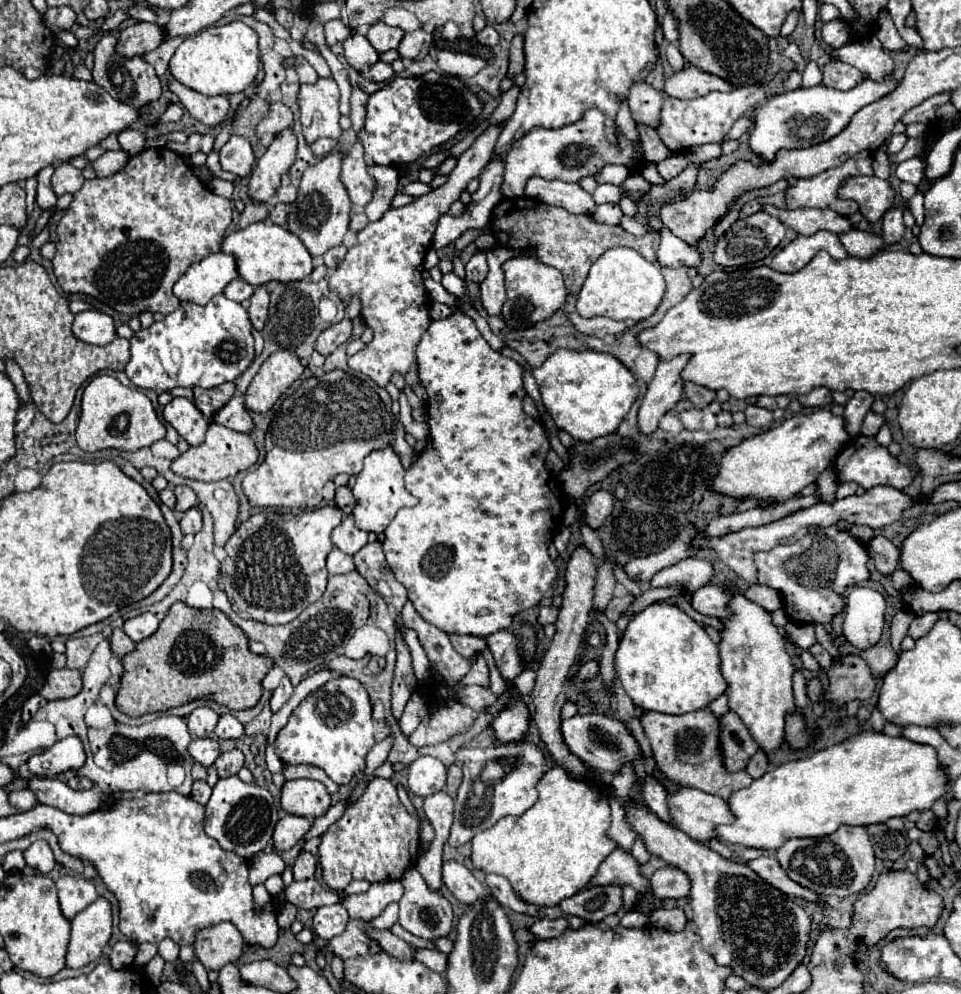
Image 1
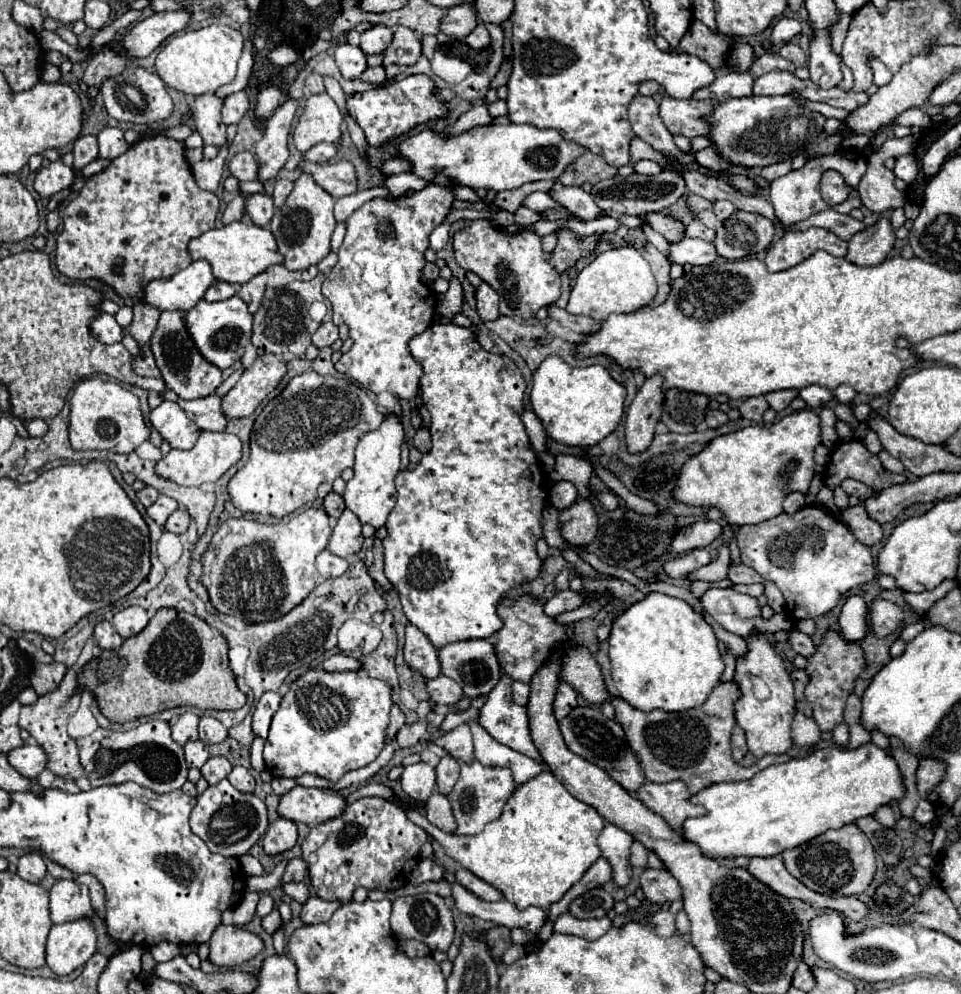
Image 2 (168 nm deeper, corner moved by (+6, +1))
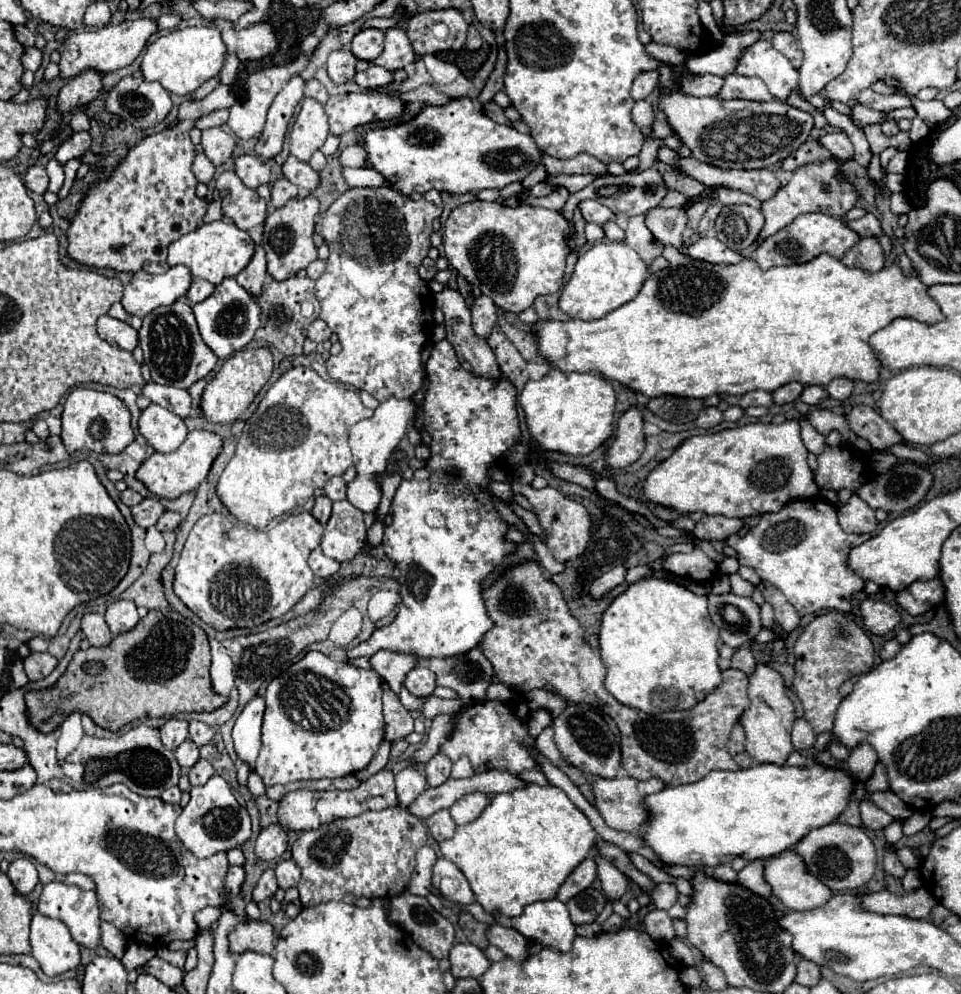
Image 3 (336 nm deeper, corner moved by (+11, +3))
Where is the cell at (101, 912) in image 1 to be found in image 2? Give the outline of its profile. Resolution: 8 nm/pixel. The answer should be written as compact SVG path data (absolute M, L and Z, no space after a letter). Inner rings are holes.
M89 916L57 924L47 938L47 966L57 974L71 974L97 952L97 934Z

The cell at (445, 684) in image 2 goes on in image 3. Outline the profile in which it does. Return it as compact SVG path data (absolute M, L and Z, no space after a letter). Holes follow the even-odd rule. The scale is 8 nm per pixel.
M416 666L414 670L410 670L410 674L406 674L402 686L414 696L430 696L436 688L436 678L428 668Z

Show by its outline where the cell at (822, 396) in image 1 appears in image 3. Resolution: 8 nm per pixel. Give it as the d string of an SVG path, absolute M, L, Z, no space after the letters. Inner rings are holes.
M806 386L802 396L800 396L800 400L806 402L808 406L816 406L816 404L820 404L826 398L828 398L828 394L826 394L826 390L822 386Z

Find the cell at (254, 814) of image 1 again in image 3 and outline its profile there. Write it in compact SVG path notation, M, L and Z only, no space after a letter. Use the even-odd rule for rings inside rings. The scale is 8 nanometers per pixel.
M214 774L204 786L194 786L190 790L190 802L176 820L178 838L196 858L208 858L216 852L238 848L250 838L250 832L248 810L236 802L230 786L218 774Z

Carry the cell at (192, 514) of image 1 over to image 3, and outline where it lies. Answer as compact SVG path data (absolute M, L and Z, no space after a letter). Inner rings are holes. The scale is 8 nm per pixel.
M164 512L156 522L156 528L160 532L174 532L180 526L180 522L182 522L182 516L178 512Z

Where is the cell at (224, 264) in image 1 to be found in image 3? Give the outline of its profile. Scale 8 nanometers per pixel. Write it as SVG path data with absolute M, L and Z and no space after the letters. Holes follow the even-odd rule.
M174 266L158 276L140 270L124 286L124 296L120 302L128 314L144 318L154 308L174 304L178 298L182 298L190 282L192 274L186 266Z

